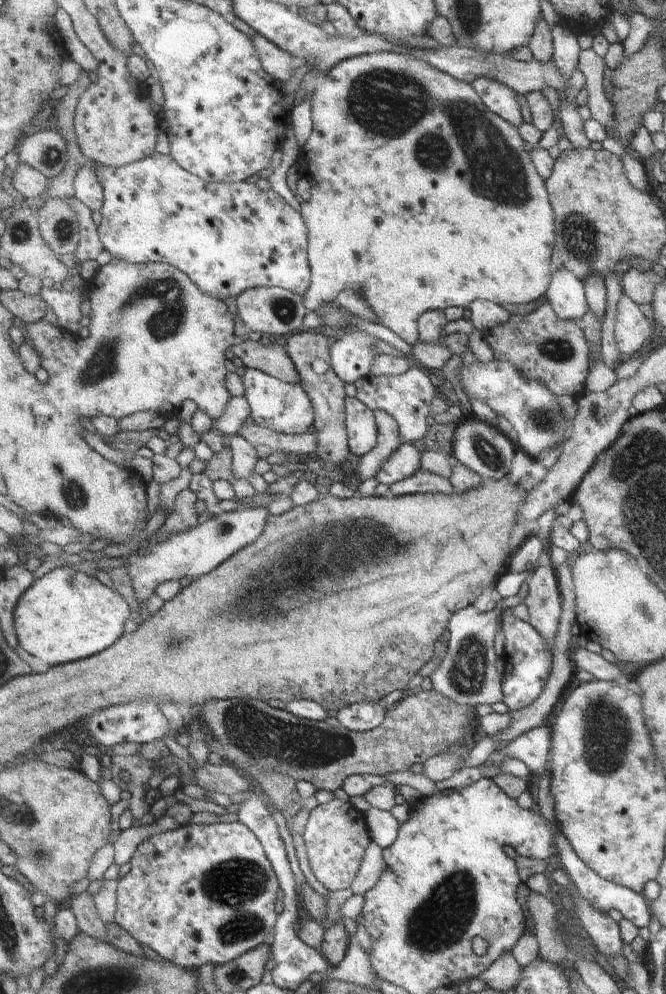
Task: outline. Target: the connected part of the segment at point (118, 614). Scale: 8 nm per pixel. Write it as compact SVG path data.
M72 565L53 569L37 579L19 600L14 623L19 642L27 652L51 666L59 666L113 646L124 635L131 611L122 595Z

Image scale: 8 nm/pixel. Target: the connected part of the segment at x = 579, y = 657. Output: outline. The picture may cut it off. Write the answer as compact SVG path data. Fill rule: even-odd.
M581 644L571 654L576 671L586 670L595 676L597 681L624 682L625 675L621 674L621 668L615 663L609 663L598 653L586 650Z

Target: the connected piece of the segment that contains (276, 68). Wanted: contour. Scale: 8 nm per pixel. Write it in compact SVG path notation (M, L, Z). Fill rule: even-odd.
M259 31L253 32L252 41L258 50L259 58L266 71L283 84L293 78L293 70L297 66L296 58L265 38Z

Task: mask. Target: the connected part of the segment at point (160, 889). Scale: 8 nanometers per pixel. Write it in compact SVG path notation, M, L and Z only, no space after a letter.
M237 821L234 823L215 823L212 825L182 825L177 830L165 831L152 837L149 837L147 840L144 840L139 848L135 851L133 858L130 862L130 870L129 872L118 881L118 907L116 910L116 923L124 928L130 936L132 936L137 942L141 944L145 944L145 946L150 947L154 950L163 960L167 960L169 962L175 963L184 969L193 969L198 970L198 968L203 968L203 966L207 966L207 964L211 965L222 965L225 963L233 962L237 960L239 957L242 957L244 954L247 954L250 950L261 946L263 943L267 943L273 936L273 930L275 925L278 924L278 914L275 912L275 908L277 908L277 890L280 888L280 881L278 880L278 874L275 872L274 866L270 861L268 854L263 846L258 835L254 833L246 824L243 824L241 821Z

